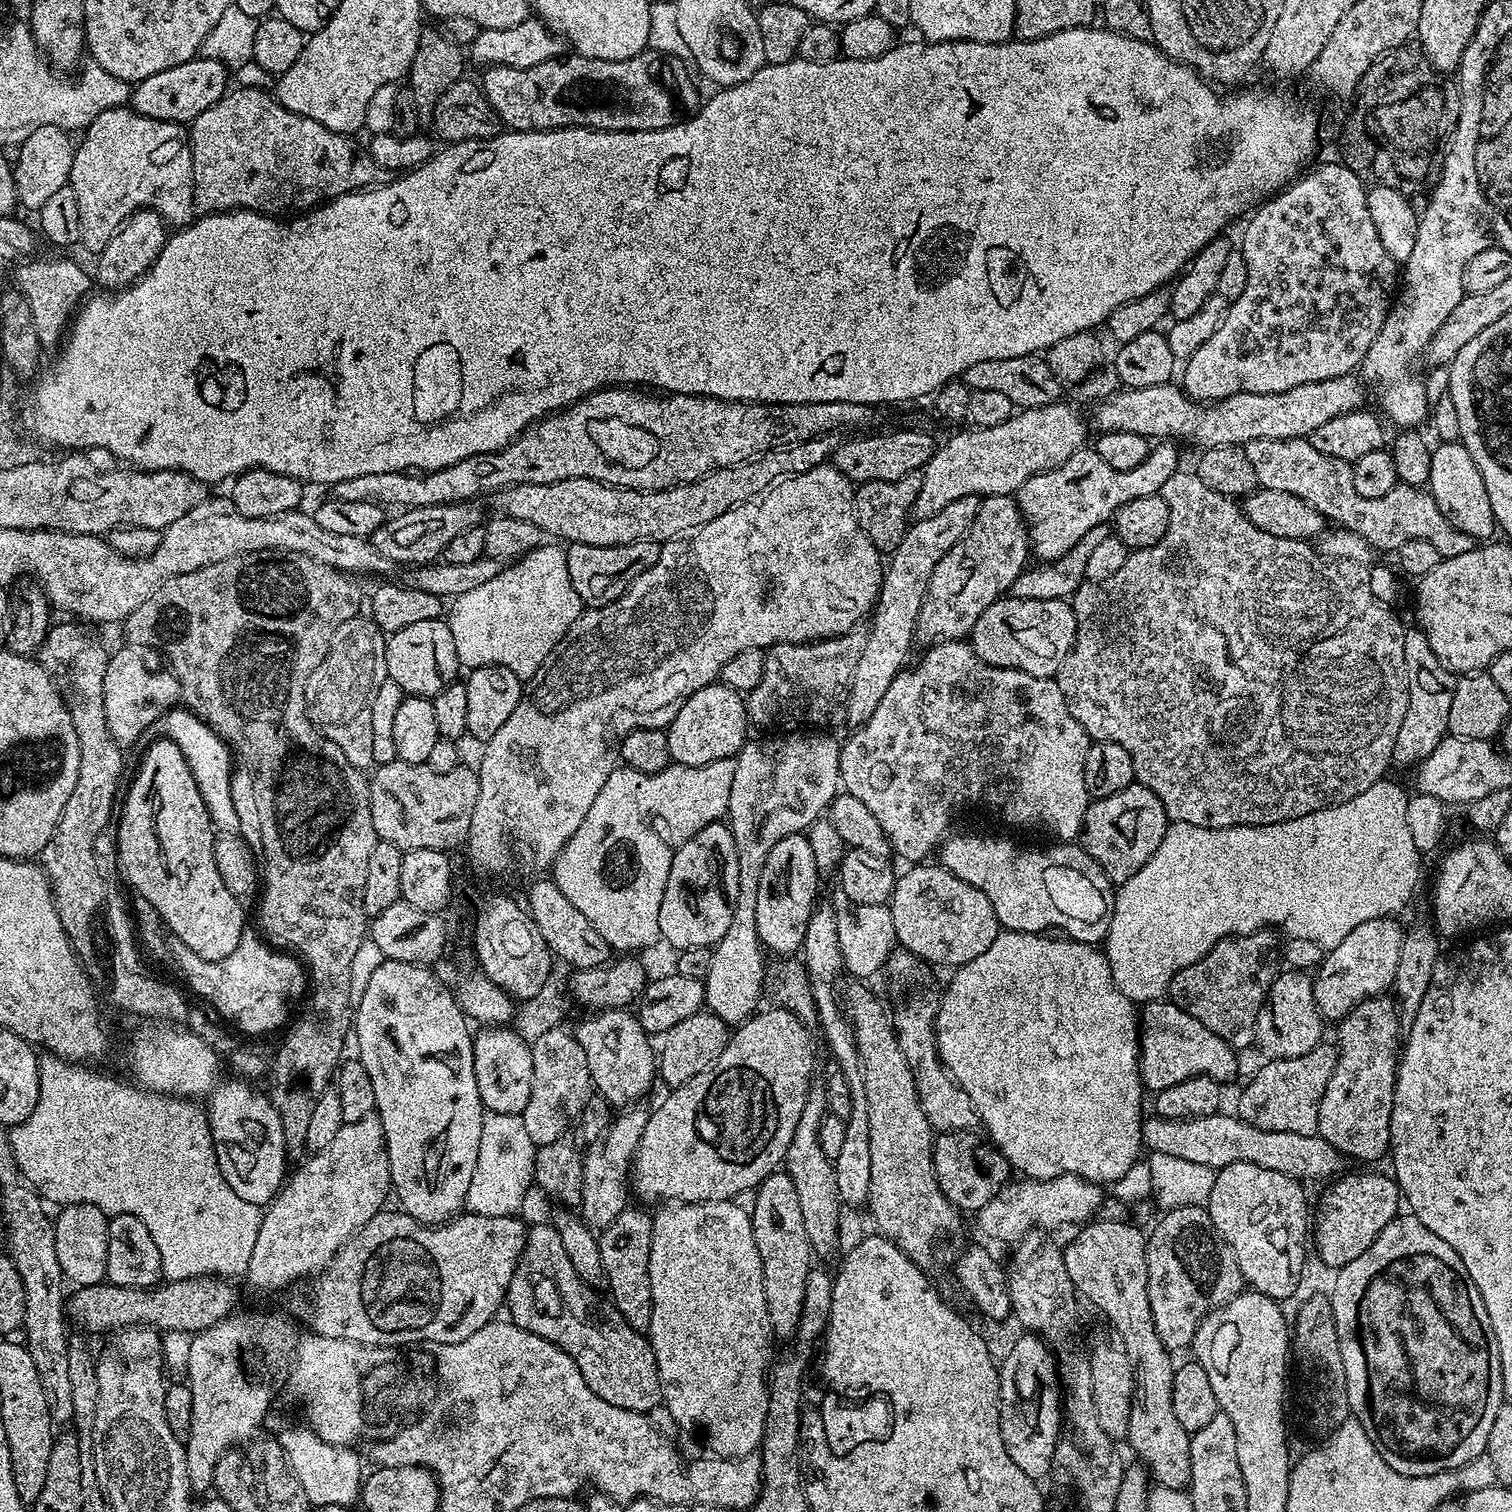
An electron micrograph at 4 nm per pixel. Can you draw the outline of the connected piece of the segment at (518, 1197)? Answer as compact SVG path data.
M488 1112L482 1122L482 1142L478 1142L478 1162L474 1166L474 1178L470 1178L470 1190L466 1208L477 1216L511 1216L519 1213L520 1203L533 1187L534 1158L538 1145L530 1142L526 1126L519 1115Z

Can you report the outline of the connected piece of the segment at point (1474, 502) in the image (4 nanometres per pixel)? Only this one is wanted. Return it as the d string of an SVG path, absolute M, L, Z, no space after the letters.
M1440 442L1431 449L1431 454L1430 478L1426 488L1431 492L1434 502L1438 502L1438 510L1446 514L1450 526L1456 526L1462 534L1468 534L1472 541L1491 541L1495 537L1492 535L1497 535L1498 525L1494 510L1490 510L1486 482L1482 482L1482 474L1478 474L1478 466L1474 466L1470 450L1466 450L1459 442Z

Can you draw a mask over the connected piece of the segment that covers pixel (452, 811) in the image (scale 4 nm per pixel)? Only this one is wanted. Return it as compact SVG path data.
M396 759L379 765L372 774L368 805L379 839L398 846L403 853L414 850L451 853L452 848L459 844L461 847L467 841L480 789L480 773L475 767L461 766L449 772L436 772L427 764Z

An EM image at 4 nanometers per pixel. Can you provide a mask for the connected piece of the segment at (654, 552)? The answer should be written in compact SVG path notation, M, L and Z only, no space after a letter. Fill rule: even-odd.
M639 540L633 544L619 544L609 548L568 544L566 566L570 570L570 582L585 605L610 604L620 595L629 578L645 572L654 566L654 562L658 562L660 549L661 545L655 540Z

